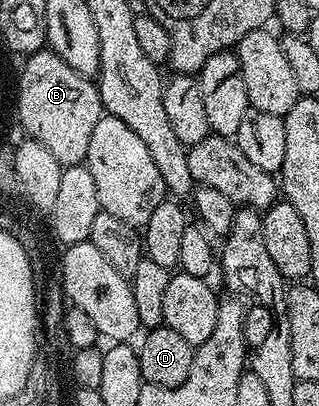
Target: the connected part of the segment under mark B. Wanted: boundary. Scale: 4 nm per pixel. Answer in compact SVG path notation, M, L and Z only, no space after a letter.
M41 52L27 55L20 74L20 118L27 137L37 138L61 166L79 166L90 148L92 126L102 117L100 91L91 77L69 70L57 54Z

